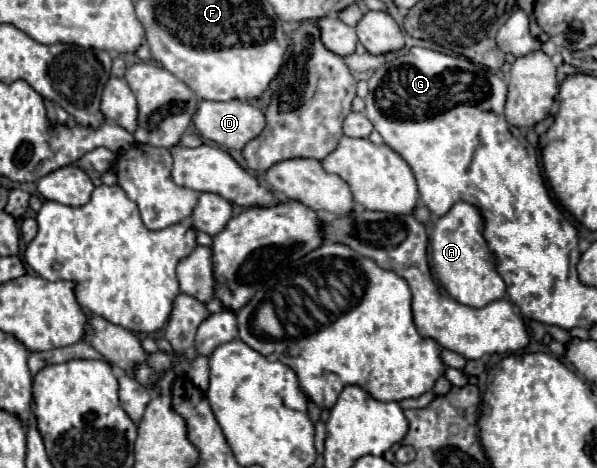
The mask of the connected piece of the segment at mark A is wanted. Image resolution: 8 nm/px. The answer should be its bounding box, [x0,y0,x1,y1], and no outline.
[428,201,506,309]

